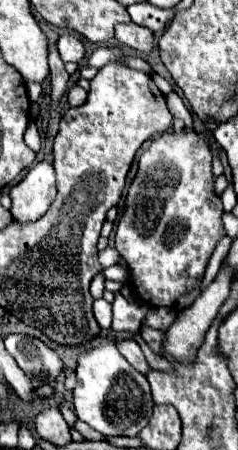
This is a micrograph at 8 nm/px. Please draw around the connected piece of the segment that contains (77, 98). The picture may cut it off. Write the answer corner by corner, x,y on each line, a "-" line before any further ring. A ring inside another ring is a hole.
78,84
68,92
68,104
70,106
82,106
82,102
86,102
86,90
82,90

